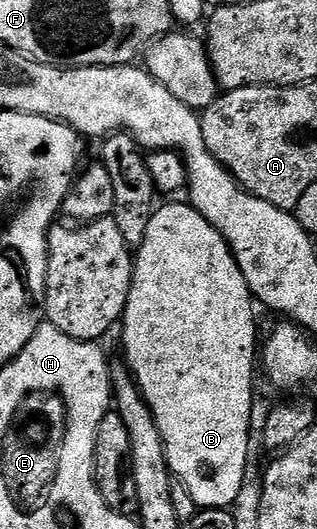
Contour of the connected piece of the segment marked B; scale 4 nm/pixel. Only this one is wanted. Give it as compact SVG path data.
M188 203L162 204L154 213L150 225L147 226L147 239L143 239L141 248L135 253L133 282L123 318L123 326L125 325L123 361L137 380L141 395L159 427L159 435L163 439L170 473L191 491L191 499L195 499L195 503L201 509L229 509L239 495L239 487L243 487L243 475L247 471L247 439L251 423L251 407L255 400L253 365L255 369L259 361L259 337L257 341L257 321L253 318L253 305L255 306L255 298L247 287L247 279L243 279L243 271L239 271L223 235L219 235L219 231L215 231L215 227L211 227L211 223L207 223L207 219L203 219L203 215L199 215L199 211L192 205Z

